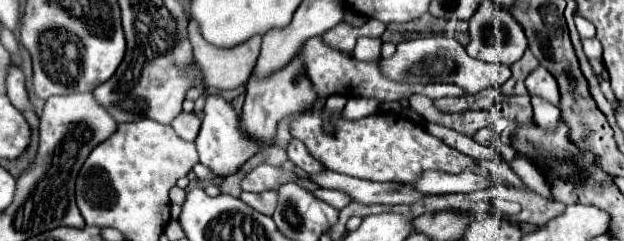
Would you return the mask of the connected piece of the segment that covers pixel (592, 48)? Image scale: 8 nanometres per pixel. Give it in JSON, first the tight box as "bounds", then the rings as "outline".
{"bounds":[583,38,605,74],"outline":[[[593,38],[593,40],[583,40],[583,50],[585,50],[585,54],[587,54],[587,58],[591,60],[591,66],[595,68],[595,72],[597,74],[601,74],[603,70],[605,70],[605,66],[603,66],[603,60],[601,60],[601,44]]]}

